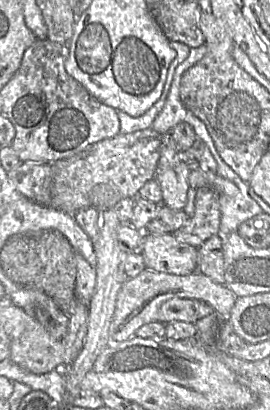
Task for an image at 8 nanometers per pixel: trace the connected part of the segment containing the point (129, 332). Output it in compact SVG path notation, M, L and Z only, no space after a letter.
M146 268L135 278L128 279L119 292L109 330L110 342L120 343L134 337L140 327L156 321L156 315L161 305L173 298L205 301L221 318L227 318L237 299L233 291L226 285L213 281L198 270L188 275L175 275Z

